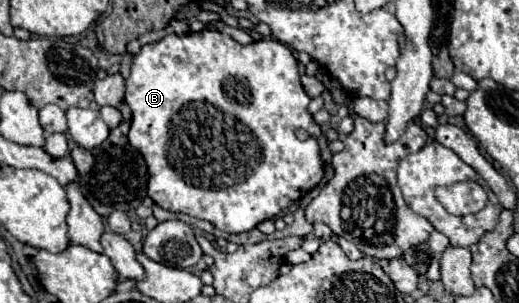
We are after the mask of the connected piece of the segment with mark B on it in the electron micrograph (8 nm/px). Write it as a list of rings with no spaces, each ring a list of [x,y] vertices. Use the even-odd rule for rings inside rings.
[[[203,29],[199,33],[189,33],[189,35],[167,35],[159,43],[153,45],[143,45],[139,55],[135,55],[133,65],[131,65],[131,75],[125,83],[125,95],[123,103],[131,109],[131,129],[129,129],[129,145],[143,155],[147,171],[149,171],[149,197],[163,209],[175,211],[175,213],[187,213],[197,219],[207,219],[211,221],[217,229],[225,233],[245,233],[253,227],[257,227],[261,221],[267,221],[275,215],[279,215],[285,207],[289,207],[293,201],[301,199],[305,193],[309,193],[315,185],[321,183],[323,179],[323,161],[317,145],[317,137],[321,135],[321,127],[313,123],[313,117],[307,113],[309,105],[309,95],[303,91],[303,85],[299,81],[299,71],[297,71],[297,61],[291,53],[289,47],[285,47],[277,39],[263,39],[263,41],[253,41],[249,45],[241,45],[229,35],[223,35],[213,29]],[[303,129],[309,133],[305,141],[297,139],[295,131]]]

